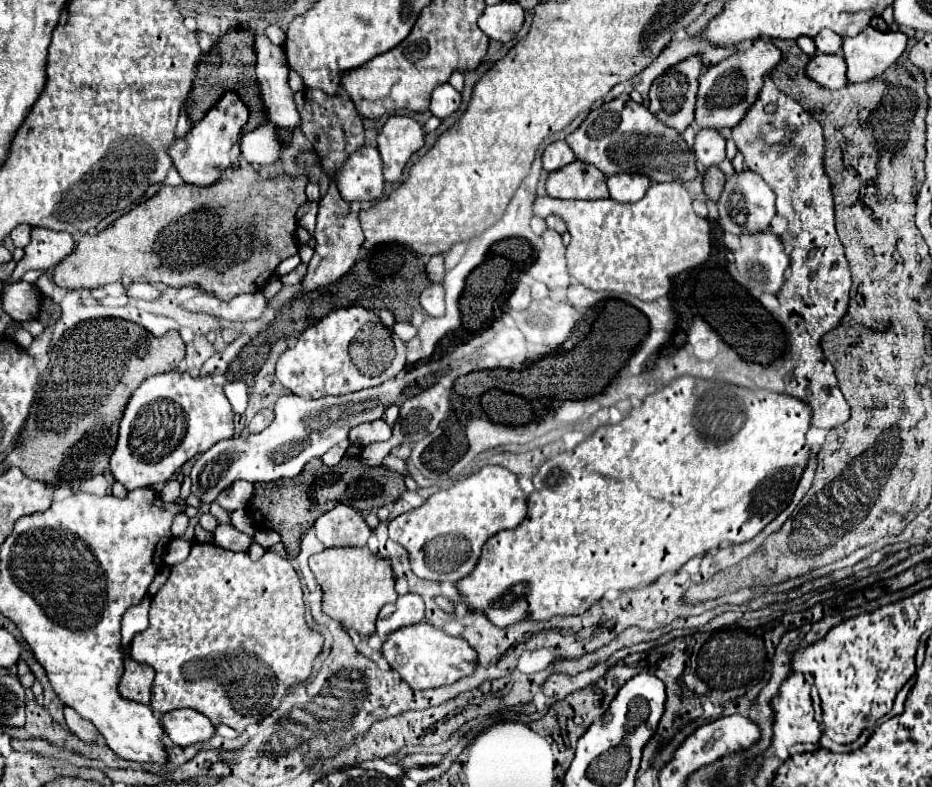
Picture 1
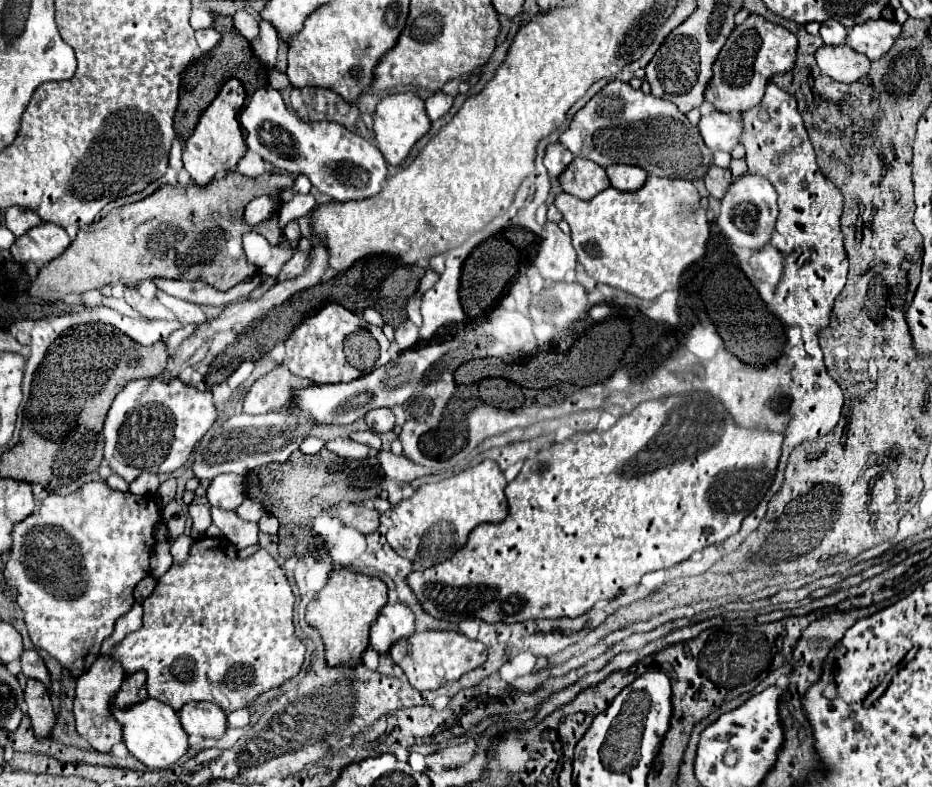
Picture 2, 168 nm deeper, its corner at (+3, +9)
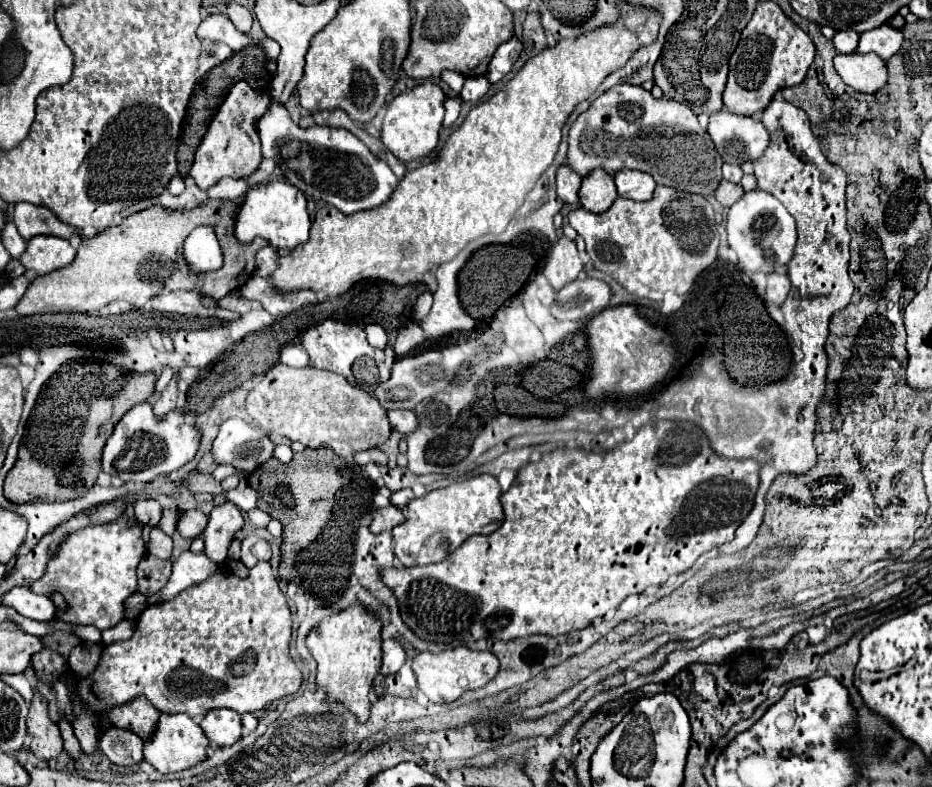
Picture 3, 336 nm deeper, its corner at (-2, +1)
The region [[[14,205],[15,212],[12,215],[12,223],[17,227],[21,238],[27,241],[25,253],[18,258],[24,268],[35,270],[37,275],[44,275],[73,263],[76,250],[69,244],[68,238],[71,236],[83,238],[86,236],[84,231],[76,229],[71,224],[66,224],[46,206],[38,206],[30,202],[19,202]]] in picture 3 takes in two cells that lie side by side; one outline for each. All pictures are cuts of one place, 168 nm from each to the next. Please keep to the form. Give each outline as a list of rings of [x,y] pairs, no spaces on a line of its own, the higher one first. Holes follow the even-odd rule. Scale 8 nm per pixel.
[[[19,202],[14,205],[12,223],[17,227],[21,238],[26,241],[39,235],[51,235],[65,239],[71,236],[82,238],[86,236],[84,231],[66,224],[46,206],[38,206],[30,202]]]
[[[39,235],[27,241],[27,248],[18,258],[24,268],[44,275],[73,263],[76,250],[69,240],[51,235]]]

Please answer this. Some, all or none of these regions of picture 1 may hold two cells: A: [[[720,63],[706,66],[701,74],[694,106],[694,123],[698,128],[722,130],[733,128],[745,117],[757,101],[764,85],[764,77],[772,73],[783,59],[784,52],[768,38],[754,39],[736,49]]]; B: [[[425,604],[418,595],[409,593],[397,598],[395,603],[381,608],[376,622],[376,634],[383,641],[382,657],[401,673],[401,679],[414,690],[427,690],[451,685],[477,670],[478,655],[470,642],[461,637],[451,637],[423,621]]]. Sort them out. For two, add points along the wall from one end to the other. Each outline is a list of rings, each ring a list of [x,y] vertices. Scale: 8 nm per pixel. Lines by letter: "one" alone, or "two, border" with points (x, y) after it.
A: one
B: two, border (422, 621), (395, 630), (383, 642)

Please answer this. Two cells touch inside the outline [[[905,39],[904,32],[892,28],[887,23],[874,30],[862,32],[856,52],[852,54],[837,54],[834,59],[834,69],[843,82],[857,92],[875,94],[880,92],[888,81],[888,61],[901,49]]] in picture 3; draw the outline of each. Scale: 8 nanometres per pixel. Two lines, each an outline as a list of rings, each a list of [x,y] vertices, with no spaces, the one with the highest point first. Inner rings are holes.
[[[883,23],[874,30],[861,33],[856,51],[861,54],[878,54],[882,60],[888,62],[901,49],[904,39],[902,30]]]
[[[837,54],[834,69],[843,82],[857,92],[875,94],[880,92],[888,81],[888,63],[878,54]]]

